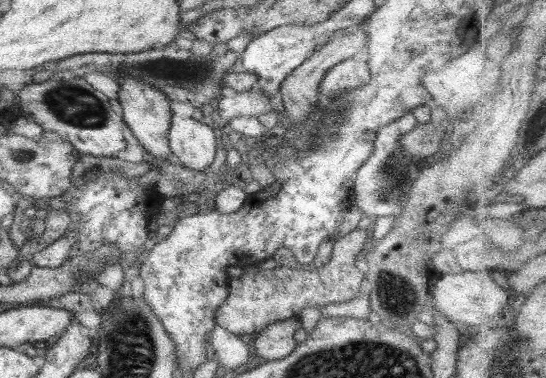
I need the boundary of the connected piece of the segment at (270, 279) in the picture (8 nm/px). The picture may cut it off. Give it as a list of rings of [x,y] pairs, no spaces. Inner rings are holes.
[[[355,229],[347,236],[334,240],[330,260],[318,268],[298,266],[298,264],[294,267],[277,264],[274,269],[258,269],[255,266],[250,266],[248,274],[242,274],[238,278],[229,280],[226,299],[223,301],[222,306],[218,306],[214,311],[213,321],[220,328],[224,328],[224,330],[228,330],[228,332],[235,335],[253,334],[260,332],[273,322],[282,319],[298,319],[300,311],[306,306],[321,308],[324,305],[339,304],[355,298],[359,295],[359,285],[363,280],[363,276],[354,266],[354,261],[361,256],[368,233],[369,231]]]

